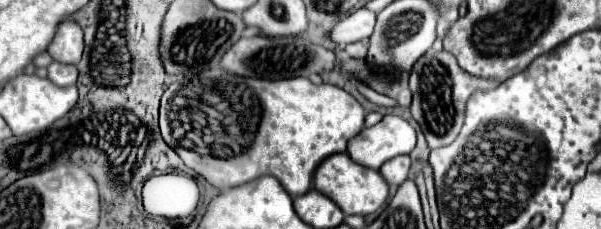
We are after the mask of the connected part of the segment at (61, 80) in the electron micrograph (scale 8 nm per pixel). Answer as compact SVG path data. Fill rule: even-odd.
M51 62L47 66L47 78L57 86L73 86L77 82L77 68L65 66L59 62Z

